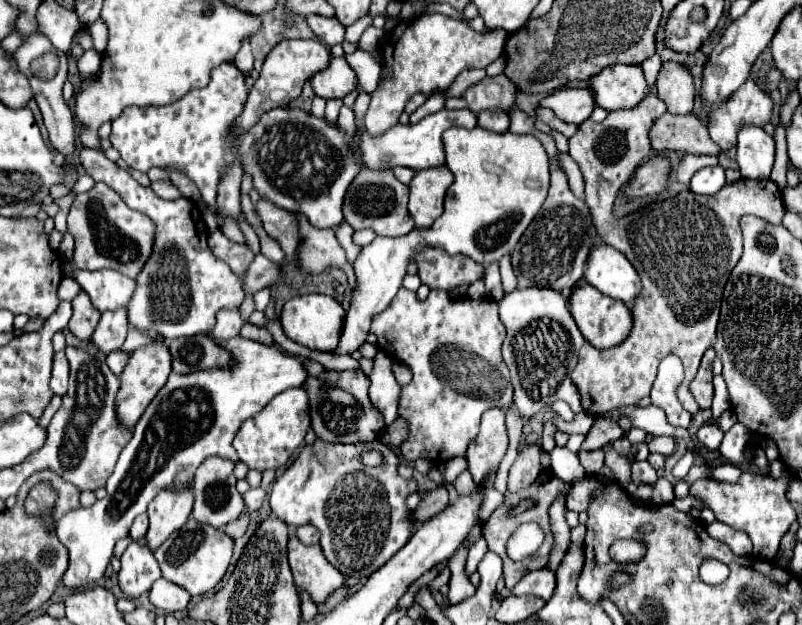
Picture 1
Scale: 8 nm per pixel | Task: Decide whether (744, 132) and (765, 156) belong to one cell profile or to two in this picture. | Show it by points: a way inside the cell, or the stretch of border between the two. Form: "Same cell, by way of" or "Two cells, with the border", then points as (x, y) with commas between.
Same cell, by way of (755, 145)

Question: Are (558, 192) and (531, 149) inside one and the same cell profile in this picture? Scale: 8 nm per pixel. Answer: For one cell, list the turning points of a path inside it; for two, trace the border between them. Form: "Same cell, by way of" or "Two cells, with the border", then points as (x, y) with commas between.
Two cells, with the border (509, 130), (516, 134), (534, 135), (543, 144), (551, 160), (550, 187), (547, 198), (510, 254)

